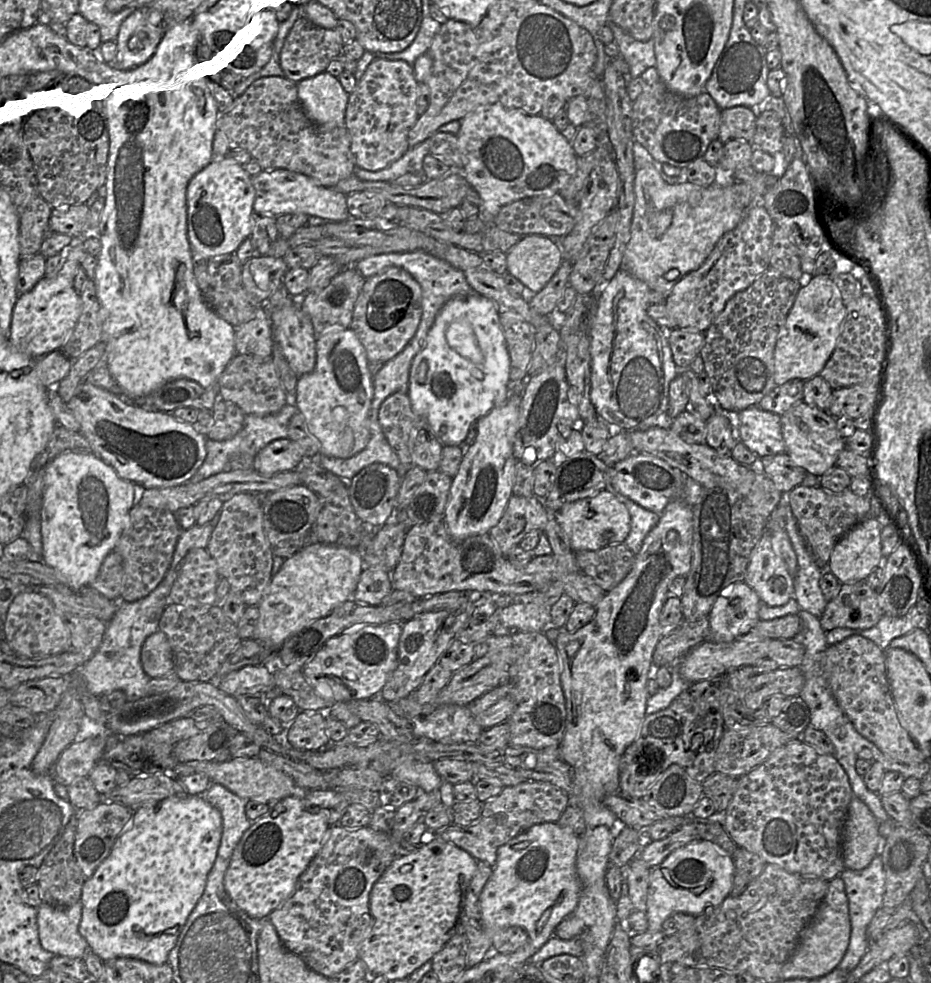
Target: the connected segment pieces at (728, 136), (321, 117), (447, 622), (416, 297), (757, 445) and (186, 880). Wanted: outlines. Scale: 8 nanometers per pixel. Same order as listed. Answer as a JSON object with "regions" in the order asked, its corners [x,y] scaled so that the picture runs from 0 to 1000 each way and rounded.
{"regions":[[[[791,108],[774,113],[771,142],[781,145],[787,141],[808,143],[813,118],[801,108]]],[[[347,72],[319,83],[320,100],[330,119],[345,130],[371,127],[375,96],[362,78]]],[[[504,603],[501,611],[491,619],[448,625],[445,629],[432,634],[427,653],[427,674],[408,704],[408,710],[419,716],[438,708],[454,693],[455,688],[469,674],[475,664],[504,631],[507,613],[513,603]]],[[[416,272],[410,277],[393,283],[380,311],[376,334],[391,352],[396,368],[415,369],[436,353],[452,326],[452,303],[450,288],[430,272]]],[[[807,413],[794,419],[795,449],[814,466],[844,461],[838,423]]],[[[218,809],[179,812],[168,819],[155,819],[143,827],[143,831],[126,852],[118,869],[105,881],[100,890],[92,894],[87,908],[86,918],[88,920],[88,934],[85,940],[85,949],[92,955],[96,964],[111,978],[116,978],[126,974],[140,974],[151,976],[164,981],[180,980],[180,972],[188,962],[200,937],[216,914],[224,887],[227,886],[238,850],[238,830],[236,825],[226,819]]]]}

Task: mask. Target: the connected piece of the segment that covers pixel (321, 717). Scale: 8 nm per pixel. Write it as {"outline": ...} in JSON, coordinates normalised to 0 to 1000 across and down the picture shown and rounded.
{"outline":[[[322,723],[307,741],[307,756],[320,763],[340,764],[354,756],[350,725]]]}

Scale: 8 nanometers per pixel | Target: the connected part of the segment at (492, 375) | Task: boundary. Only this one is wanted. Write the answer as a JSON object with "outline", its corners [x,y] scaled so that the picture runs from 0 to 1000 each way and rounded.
{"outline":[[[511,298],[480,306],[462,334],[454,355],[445,363],[439,381],[438,403],[443,417],[456,426],[479,454],[497,455],[506,433],[547,403],[548,363],[532,308]]]}

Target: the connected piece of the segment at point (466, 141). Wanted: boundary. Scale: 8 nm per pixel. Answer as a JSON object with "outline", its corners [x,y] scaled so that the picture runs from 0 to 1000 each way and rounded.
{"outline":[[[524,106],[503,115],[495,121],[491,142],[498,159],[496,178],[517,201],[515,220],[521,230],[532,230],[531,223],[537,213],[551,204],[570,199],[592,199],[609,188],[619,174],[620,159],[592,122],[581,117],[569,117],[555,110],[544,110],[538,106]]]}

